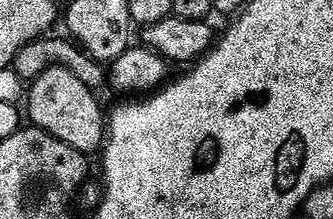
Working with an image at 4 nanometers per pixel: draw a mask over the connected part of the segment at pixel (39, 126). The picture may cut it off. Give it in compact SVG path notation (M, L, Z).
M49 66L41 69L36 78L36 83L31 83L30 89L26 94L26 114L32 117L31 125L37 130L44 130L50 136L62 140L62 144L70 144L78 153L85 156L92 156L92 153L99 151L103 147L106 137L106 110L100 107L100 102L95 98L93 87L82 84L78 76L74 76L71 70L61 66Z

